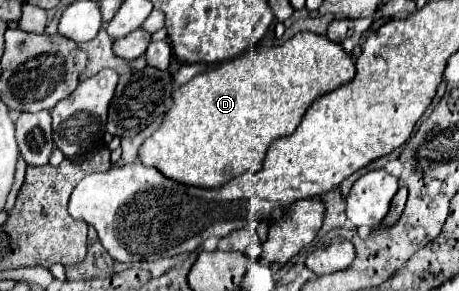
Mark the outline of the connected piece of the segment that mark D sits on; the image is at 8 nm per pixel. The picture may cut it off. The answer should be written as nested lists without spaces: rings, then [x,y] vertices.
[[[300,32],[282,46],[250,50],[244,56],[222,62],[176,88],[172,108],[166,112],[164,122],[140,146],[140,160],[146,166],[158,168],[174,182],[198,188],[220,188],[244,172],[258,172],[268,146],[282,136],[290,136],[314,100],[334,92],[342,84],[348,84],[354,76],[356,70],[350,56],[326,36],[318,36],[314,32]]]

